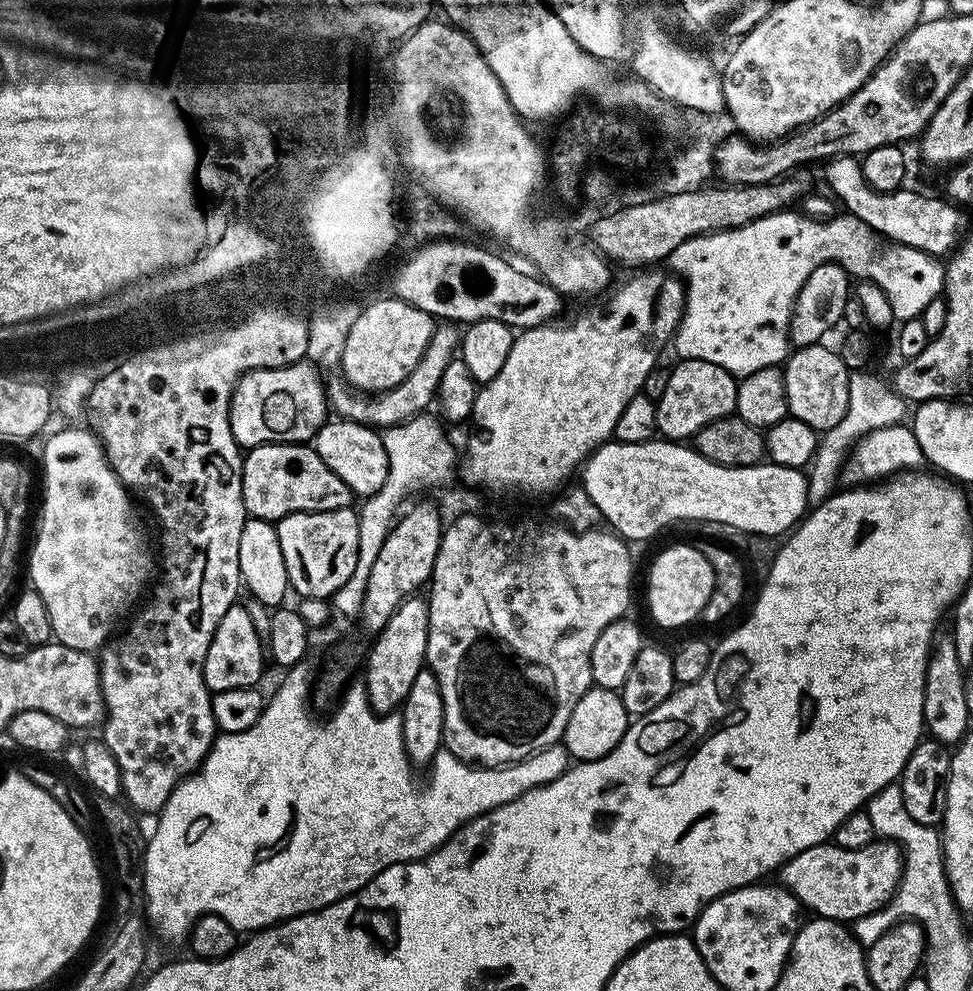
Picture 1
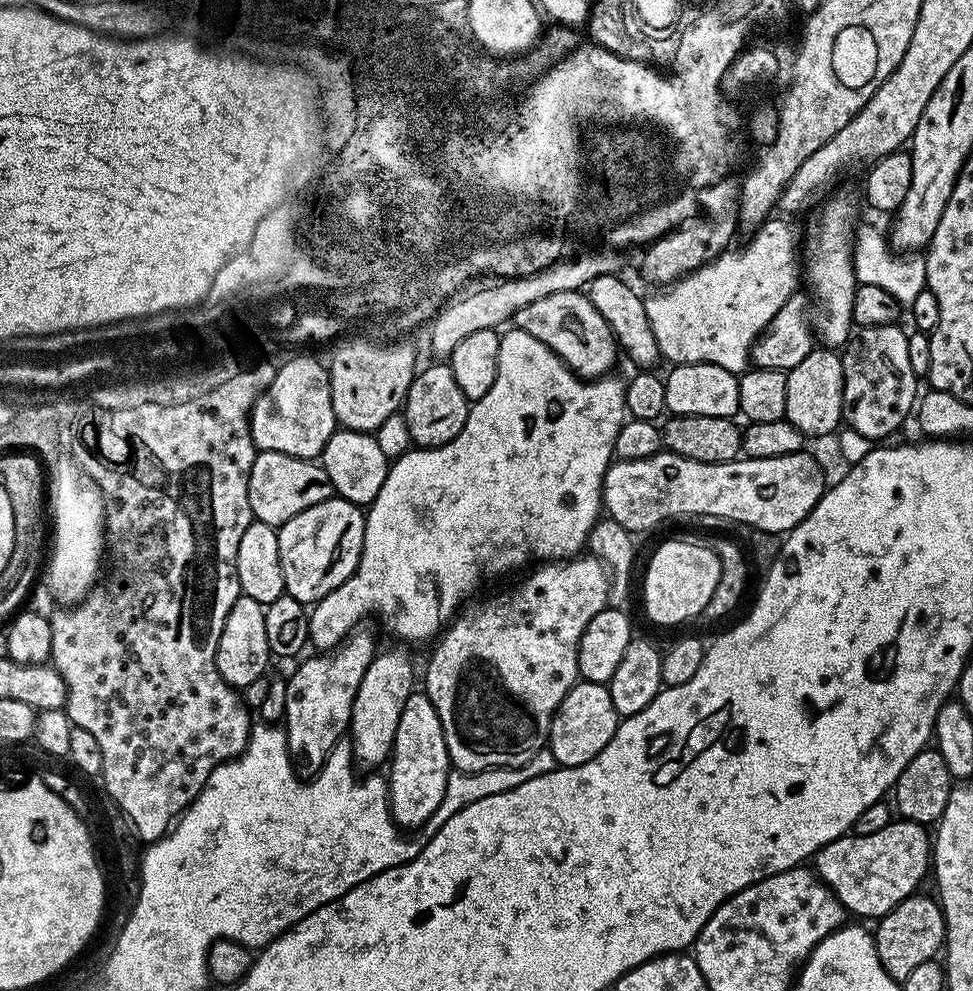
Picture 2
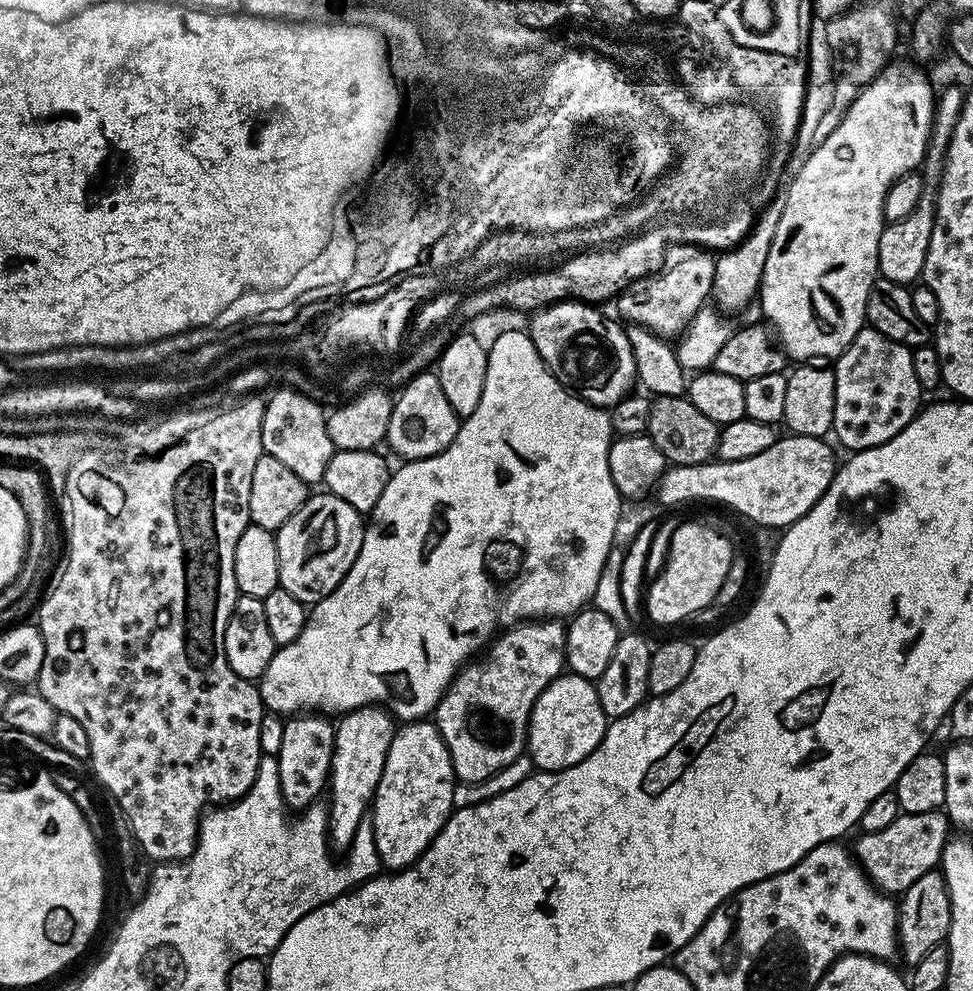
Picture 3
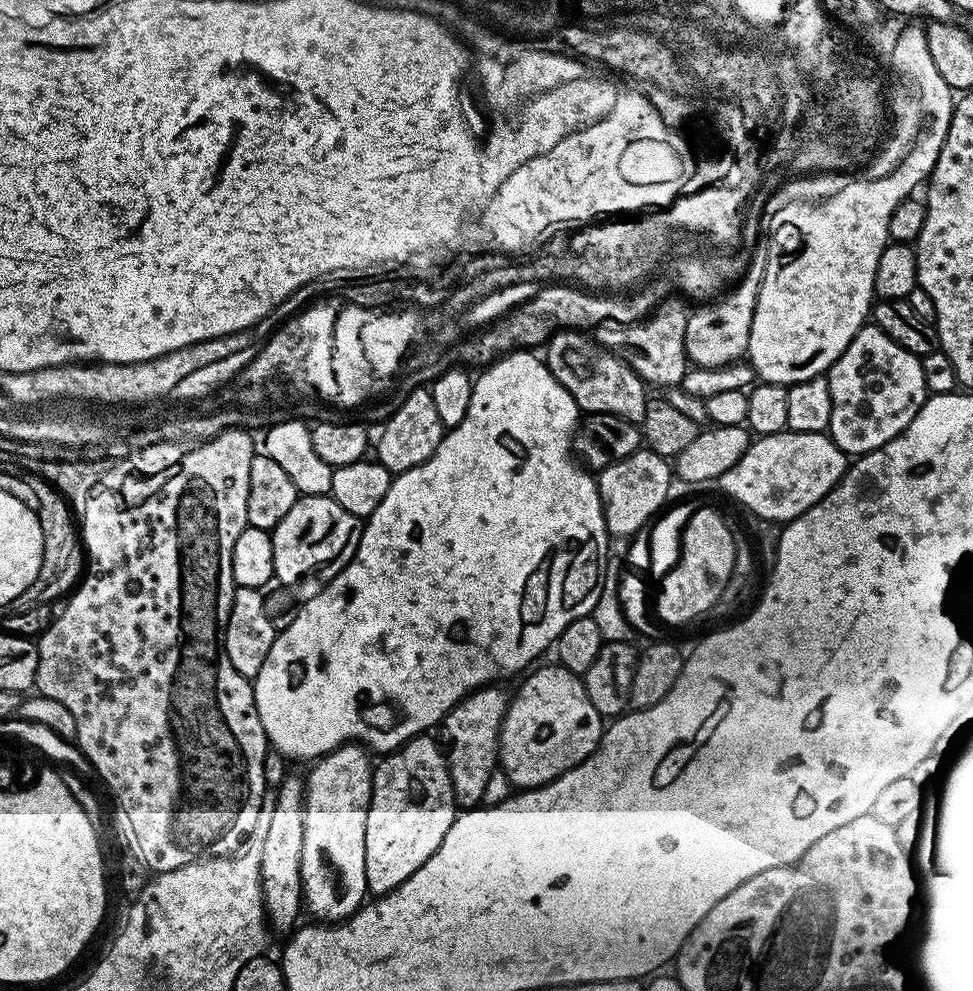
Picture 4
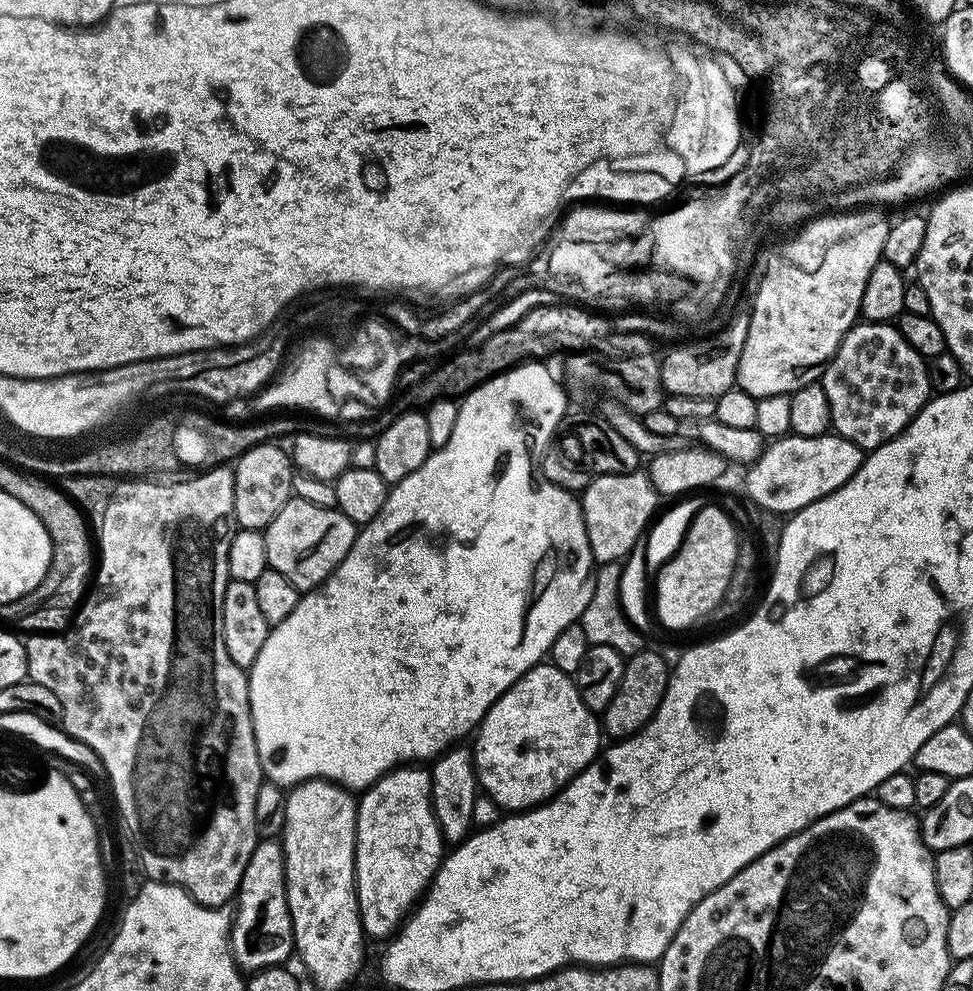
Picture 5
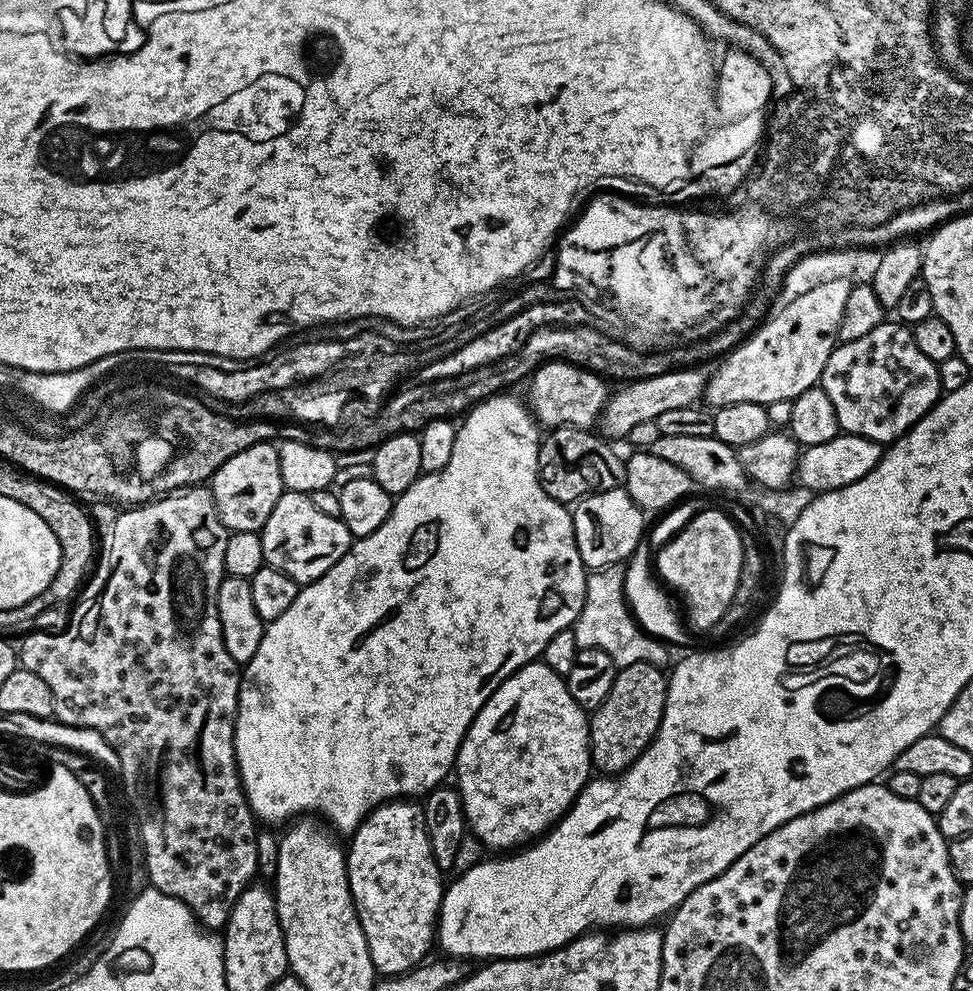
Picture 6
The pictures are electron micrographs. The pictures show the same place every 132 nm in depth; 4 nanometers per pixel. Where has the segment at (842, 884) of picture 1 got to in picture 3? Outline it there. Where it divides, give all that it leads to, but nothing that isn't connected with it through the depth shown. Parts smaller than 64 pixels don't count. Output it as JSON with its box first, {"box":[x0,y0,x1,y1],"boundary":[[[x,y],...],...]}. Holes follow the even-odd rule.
{"box":[854,811,950,894],"boundary":[[[943,811],[927,812],[926,814],[910,814],[903,813],[897,820],[890,822],[890,826],[886,826],[886,830],[878,830],[877,832],[865,832],[859,838],[856,848],[854,847],[854,855],[858,861],[859,867],[864,869],[865,876],[885,894],[902,894],[914,882],[918,882],[918,878],[922,878],[922,874],[933,871],[940,863],[940,856],[944,852],[944,846],[950,839],[950,821]]]}

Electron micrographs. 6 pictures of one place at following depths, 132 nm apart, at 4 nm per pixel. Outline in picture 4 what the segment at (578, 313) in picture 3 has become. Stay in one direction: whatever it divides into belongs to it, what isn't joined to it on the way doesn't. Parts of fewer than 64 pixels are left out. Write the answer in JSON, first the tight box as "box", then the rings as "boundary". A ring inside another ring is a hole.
{"box":[546,330,649,424],"boundary":[[[561,330],[553,334],[546,345],[546,363],[554,378],[574,398],[585,413],[601,412],[629,420],[631,424],[642,422],[649,397],[644,393],[646,385],[627,360],[607,352],[591,340],[591,335],[580,330]]]}

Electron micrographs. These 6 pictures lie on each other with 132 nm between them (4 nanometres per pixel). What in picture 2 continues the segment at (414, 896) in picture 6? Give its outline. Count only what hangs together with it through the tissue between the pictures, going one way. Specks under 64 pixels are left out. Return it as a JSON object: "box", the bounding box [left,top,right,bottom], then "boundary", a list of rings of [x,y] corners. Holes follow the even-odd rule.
{"box":[387,690,450,830],"boundary":[[[413,690],[410,698],[406,698],[406,706],[402,706],[402,718],[398,718],[398,730],[392,743],[390,765],[392,773],[387,773],[388,804],[392,807],[392,817],[404,830],[420,830],[428,819],[438,810],[442,798],[446,794],[446,782],[450,771],[450,761],[446,750],[446,738],[442,734],[442,722],[438,722],[438,710],[430,702],[423,691]]]}

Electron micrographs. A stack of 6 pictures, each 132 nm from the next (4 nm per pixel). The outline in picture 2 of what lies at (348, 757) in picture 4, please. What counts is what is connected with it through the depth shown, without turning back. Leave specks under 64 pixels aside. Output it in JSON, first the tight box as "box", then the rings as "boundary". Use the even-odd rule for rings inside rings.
{"box":[350,648,413,765],"boundary":[[[392,648],[389,652],[377,651],[362,674],[362,686],[358,686],[352,707],[350,743],[357,765],[380,764],[383,760],[385,763],[391,757],[398,718],[402,718],[402,706],[406,706],[406,698],[410,698],[413,690],[412,664],[407,654],[400,648]]]}

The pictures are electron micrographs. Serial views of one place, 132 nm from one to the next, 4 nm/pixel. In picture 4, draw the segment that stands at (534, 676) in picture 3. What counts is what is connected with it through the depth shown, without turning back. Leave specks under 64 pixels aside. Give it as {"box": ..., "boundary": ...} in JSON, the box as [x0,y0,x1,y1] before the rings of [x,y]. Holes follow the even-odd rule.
{"box":[442,686,509,809],"boundary":[[[500,686],[479,688],[444,715],[442,729],[450,782],[454,790],[456,804],[461,809],[475,808],[483,801],[486,794],[486,782],[490,782],[493,772],[498,768],[500,754],[500,727],[508,709],[509,693],[504,693]],[[448,743],[448,744],[447,744]]]}

